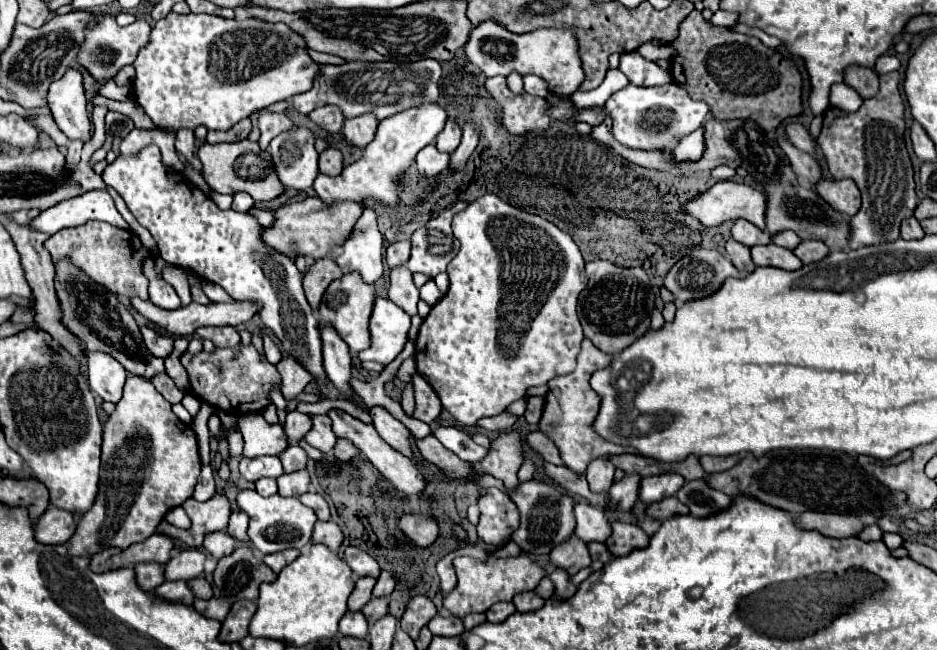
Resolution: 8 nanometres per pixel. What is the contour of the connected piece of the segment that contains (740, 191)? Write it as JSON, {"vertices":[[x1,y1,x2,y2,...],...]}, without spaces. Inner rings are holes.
{"vertices":[[716,182,712,188,708,188,706,192,696,194,694,198,684,200,680,206,684,206,684,212,694,214,696,220,704,226,718,226,726,220,738,220,744,218,748,222,752,222,754,226,764,230,764,210,766,210,766,196,760,190,754,190,746,184,736,184,736,182]]}

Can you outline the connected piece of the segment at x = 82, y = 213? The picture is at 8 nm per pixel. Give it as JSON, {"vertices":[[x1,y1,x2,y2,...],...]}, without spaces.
{"vertices":[[90,190,80,198,70,198,56,206,50,206,48,210,42,210,28,226,44,234,56,234,62,228,80,226,88,220,104,220,112,226,128,228,126,220,116,210,108,190]]}

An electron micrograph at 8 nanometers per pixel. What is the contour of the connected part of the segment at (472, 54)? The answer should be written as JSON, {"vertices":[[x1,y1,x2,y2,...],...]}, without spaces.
{"vertices":[[480,22,470,32,470,40,464,46,466,60,482,70,484,76,508,76,518,72,520,76,536,74,550,84,554,94,574,94,584,80,584,72,578,58,576,36,570,30,548,30,540,28,528,34,514,34,500,28,496,22]]}

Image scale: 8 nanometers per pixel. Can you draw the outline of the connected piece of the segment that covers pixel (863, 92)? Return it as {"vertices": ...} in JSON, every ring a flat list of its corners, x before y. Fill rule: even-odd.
{"vertices":[[850,66,846,70,846,76,844,76,844,84,848,86,854,86,854,90,866,100,866,98,872,98,876,96,878,92,878,76,872,68,858,68,858,66]]}

